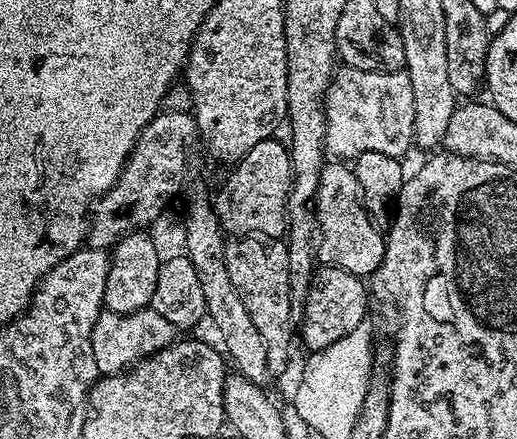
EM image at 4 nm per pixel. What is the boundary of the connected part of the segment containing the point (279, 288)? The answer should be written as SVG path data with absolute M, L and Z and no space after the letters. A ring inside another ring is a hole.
M242 236L226 243L225 261L231 286L247 308L255 329L266 344L266 370L270 377L281 376L289 364L289 287L287 286L287 250L284 239L266 240L260 236Z

